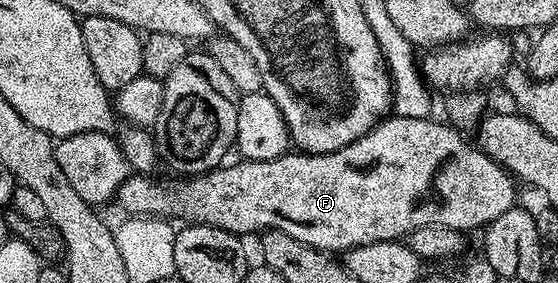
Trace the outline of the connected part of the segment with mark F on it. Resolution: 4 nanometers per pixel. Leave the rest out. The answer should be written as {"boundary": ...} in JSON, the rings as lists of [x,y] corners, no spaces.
{"boundary":[[[393,114],[388,118],[382,119],[380,124],[375,125],[371,131],[363,134],[355,142],[351,142],[334,152],[310,154],[300,150],[290,150],[284,156],[274,160],[242,159],[240,161],[241,164],[226,163],[224,166],[214,168],[211,172],[203,172],[199,176],[177,178],[174,184],[164,184],[161,180],[152,180],[154,177],[149,174],[129,174],[126,175],[125,181],[119,186],[115,200],[116,203],[121,203],[122,210],[129,216],[160,216],[168,218],[173,222],[181,220],[179,222],[188,222],[190,225],[206,224],[209,227],[218,227],[219,230],[236,234],[244,234],[243,232],[260,234],[270,228],[274,228],[283,234],[291,234],[291,238],[295,238],[299,242],[310,244],[311,247],[320,248],[322,252],[330,254],[344,254],[350,248],[360,244],[370,244],[380,240],[401,240],[408,237],[409,233],[414,232],[419,226],[442,224],[443,226],[451,226],[452,228],[460,228],[462,230],[470,230],[469,228],[484,229],[485,225],[497,218],[499,214],[503,214],[508,208],[514,207],[516,200],[513,199],[517,196],[516,186],[518,187],[518,185],[515,183],[514,177],[502,165],[497,164],[485,152],[482,152],[480,147],[473,145],[472,148],[464,140],[466,137],[460,131],[448,123],[442,122],[440,124],[435,119],[405,118]]]}

